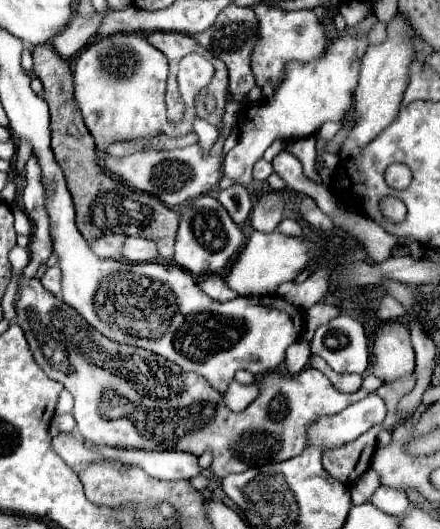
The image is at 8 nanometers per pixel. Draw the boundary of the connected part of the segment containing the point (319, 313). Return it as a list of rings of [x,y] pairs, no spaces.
[[[317,303],[308,309],[305,313],[305,334],[303,334],[303,340],[311,342],[315,334],[315,328],[319,324],[326,324],[329,320],[337,317],[340,314],[339,308],[331,306],[329,304]]]

